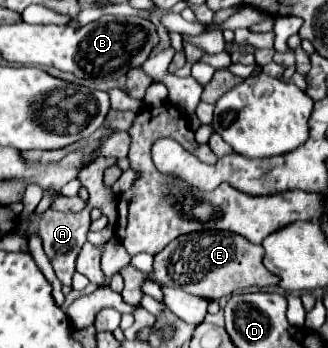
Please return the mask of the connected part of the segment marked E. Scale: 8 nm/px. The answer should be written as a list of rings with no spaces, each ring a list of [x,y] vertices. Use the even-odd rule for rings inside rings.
[[[200,230],[192,234],[178,236],[172,240],[162,252],[154,256],[154,272],[150,276],[134,270],[132,266],[126,266],[120,270],[124,278],[124,290],[122,298],[124,302],[136,306],[142,298],[140,284],[142,280],[152,280],[156,284],[164,284],[170,288],[180,288],[188,294],[206,298],[206,300],[216,300],[234,292],[240,292],[242,288],[250,286],[274,286],[278,280],[270,276],[270,272],[262,264],[264,258],[264,248],[248,242],[244,236],[232,234],[232,232],[222,232],[222,230]]]

